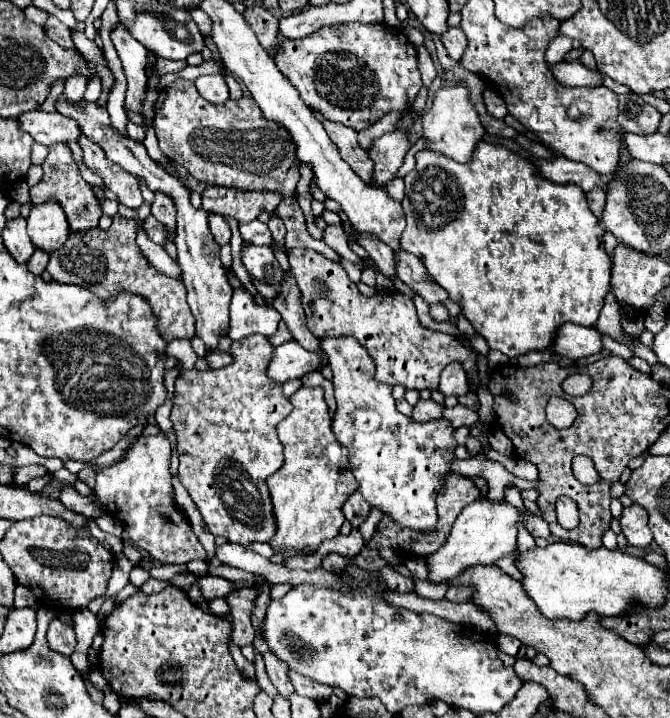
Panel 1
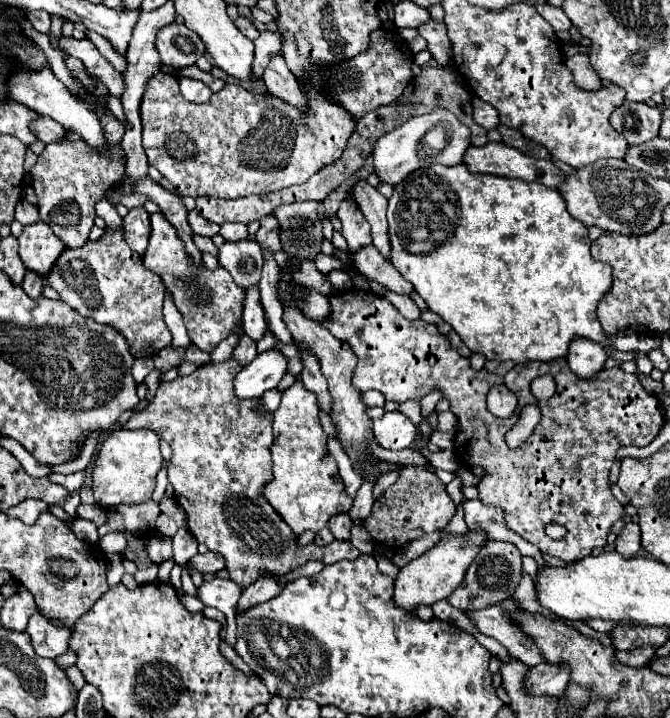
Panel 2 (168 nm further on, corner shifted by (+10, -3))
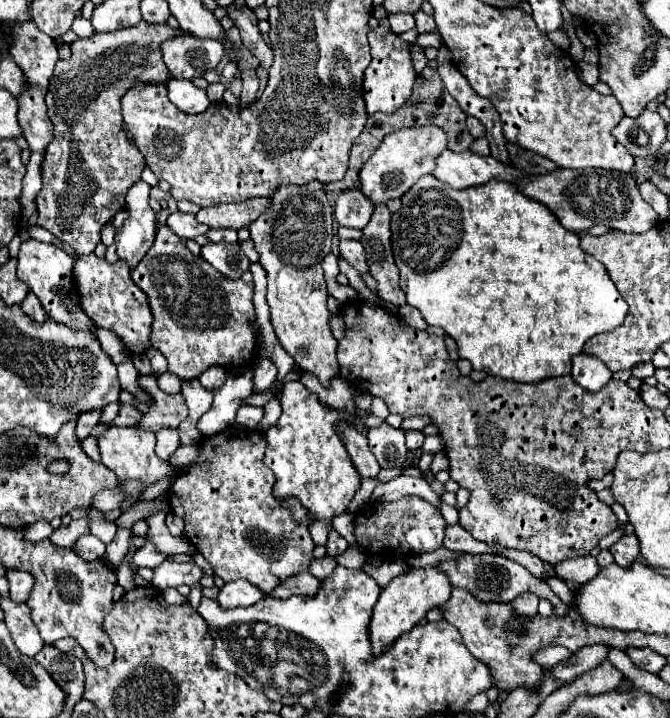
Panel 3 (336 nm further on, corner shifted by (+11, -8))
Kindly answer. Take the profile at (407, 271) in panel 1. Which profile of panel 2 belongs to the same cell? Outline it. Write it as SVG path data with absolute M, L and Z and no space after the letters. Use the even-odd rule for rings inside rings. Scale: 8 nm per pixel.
M368 245L360 251L356 251L352 255L354 259L354 267L364 273L368 279L374 279L378 283L382 283L384 287L388 287L394 293L400 295L410 295L414 293L414 287L402 279L402 275L394 269L394 265L382 257L382 253L378 253L378 249L374 249L374 245Z

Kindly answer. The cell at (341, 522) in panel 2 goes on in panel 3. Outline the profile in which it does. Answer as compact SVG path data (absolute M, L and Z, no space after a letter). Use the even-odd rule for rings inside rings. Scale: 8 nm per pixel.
M331 530L325 548L327 548L327 554L329 554L329 556L339 556L339 554L343 554L343 552L349 548L349 544L347 544L347 540L341 538L335 530Z

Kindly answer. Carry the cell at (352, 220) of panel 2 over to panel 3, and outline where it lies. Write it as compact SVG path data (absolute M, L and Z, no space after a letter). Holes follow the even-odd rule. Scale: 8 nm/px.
M357 188L343 192L335 202L335 218L341 226L363 228L369 222L371 214L373 214L371 202Z

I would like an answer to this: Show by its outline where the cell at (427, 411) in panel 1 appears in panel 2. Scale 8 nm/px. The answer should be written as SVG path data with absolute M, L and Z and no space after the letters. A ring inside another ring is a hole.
M386 413L382 419L374 421L374 435L384 449L406 449L416 439L418 427L404 413Z

